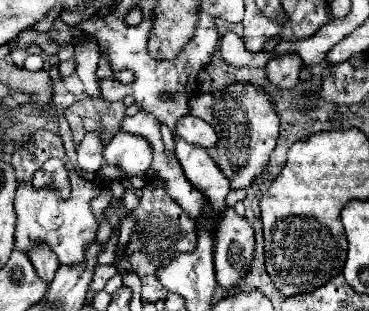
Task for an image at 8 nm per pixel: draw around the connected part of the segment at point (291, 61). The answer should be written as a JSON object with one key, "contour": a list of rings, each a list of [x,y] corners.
{"contour":[[[289,53],[289,55],[283,55],[283,57],[271,59],[267,63],[267,67],[265,67],[265,73],[267,73],[267,79],[275,87],[291,89],[299,81],[299,69],[301,69],[301,65],[303,65],[301,57],[297,53]]]}

